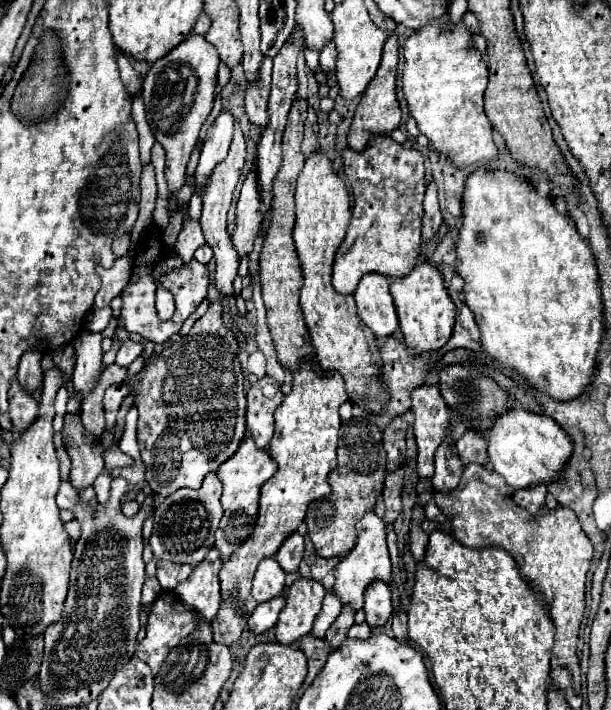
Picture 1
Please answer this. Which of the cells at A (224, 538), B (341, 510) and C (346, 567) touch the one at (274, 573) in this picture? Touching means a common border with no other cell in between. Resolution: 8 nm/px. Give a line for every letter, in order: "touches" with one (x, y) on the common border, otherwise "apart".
A: apart
B: apart
C: apart

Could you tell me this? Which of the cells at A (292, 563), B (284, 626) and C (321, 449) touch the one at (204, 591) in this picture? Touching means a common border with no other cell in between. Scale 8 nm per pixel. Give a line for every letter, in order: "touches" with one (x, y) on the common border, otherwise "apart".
A: apart
B: apart
C: touches (220, 590)

